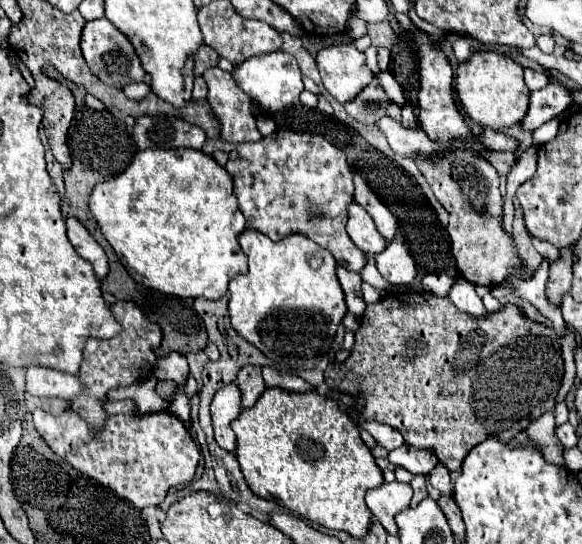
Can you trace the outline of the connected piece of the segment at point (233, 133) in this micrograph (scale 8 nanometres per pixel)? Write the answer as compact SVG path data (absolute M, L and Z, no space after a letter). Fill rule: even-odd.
M216 66L204 72L204 80L208 84L208 102L222 122L222 138L232 144L258 142L262 136L250 110L250 98L236 86L234 78Z

